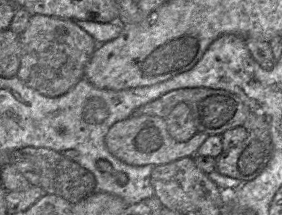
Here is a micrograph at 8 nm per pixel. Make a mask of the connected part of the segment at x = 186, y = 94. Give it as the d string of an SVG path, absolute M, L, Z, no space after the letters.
M196 87L171 90L159 98L138 107L133 111L132 116L152 115L164 119L179 103L185 103L189 106L197 131L208 135L222 135L229 129L242 126L251 112L249 107L231 92L223 89Z

